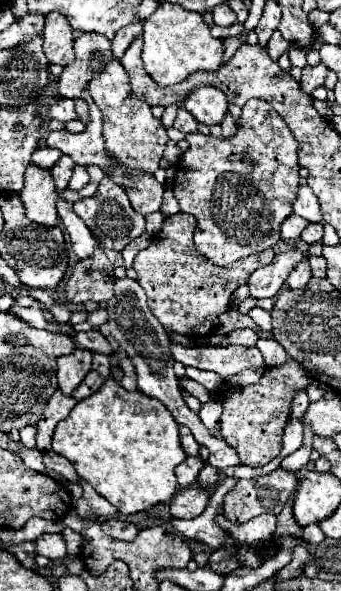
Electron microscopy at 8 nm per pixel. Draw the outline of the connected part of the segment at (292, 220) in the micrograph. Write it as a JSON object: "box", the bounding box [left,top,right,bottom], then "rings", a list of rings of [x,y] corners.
{"box":[282,214,308,240],"rings":[[[290,214],[286,220],[284,220],[284,224],[282,224],[282,238],[284,240],[298,240],[300,238],[300,234],[302,234],[302,230],[308,226],[308,222],[304,220],[304,218],[300,218],[300,216],[296,216],[296,214]]]}

